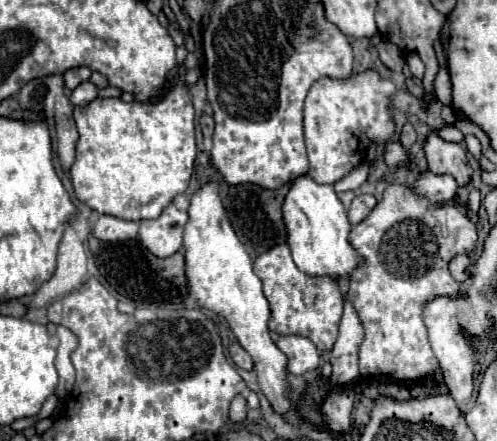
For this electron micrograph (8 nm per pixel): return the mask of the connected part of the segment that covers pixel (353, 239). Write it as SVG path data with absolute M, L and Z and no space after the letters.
M389 184L373 212L351 228L349 242L361 256L361 264L351 274L349 298L365 326L365 340L359 348L359 369L364 376L378 377L381 374L397 382L418 382L432 376L437 368L437 358L427 342L427 330L421 320L421 306L433 296L459 292L459 282L453 280L447 264L455 254L467 254L475 248L477 228L465 212L457 210L457 206L443 206L443 222L437 220L435 212L437 206L413 188Z

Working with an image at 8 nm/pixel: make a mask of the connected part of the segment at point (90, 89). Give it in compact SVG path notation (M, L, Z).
M87 80L87 82L79 84L79 86L73 90L71 102L73 102L73 104L79 104L79 106L85 106L85 104L89 104L91 100L95 100L97 96L99 96L99 88L97 88L91 80Z

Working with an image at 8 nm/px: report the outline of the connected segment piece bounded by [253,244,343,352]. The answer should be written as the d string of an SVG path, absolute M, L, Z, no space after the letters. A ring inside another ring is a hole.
M287 244L271 248L257 256L253 264L255 274L263 282L263 294L271 306L269 330L275 334L297 334L313 340L321 352L329 352L337 340L337 324L343 314L343 296L337 280L331 276L309 276L301 272Z

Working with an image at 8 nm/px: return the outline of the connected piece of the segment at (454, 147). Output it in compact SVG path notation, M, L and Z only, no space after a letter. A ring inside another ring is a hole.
M429 134L425 142L425 156L433 174L451 174L459 186L467 184L473 170L467 162L467 150L457 142L447 142L439 134Z

